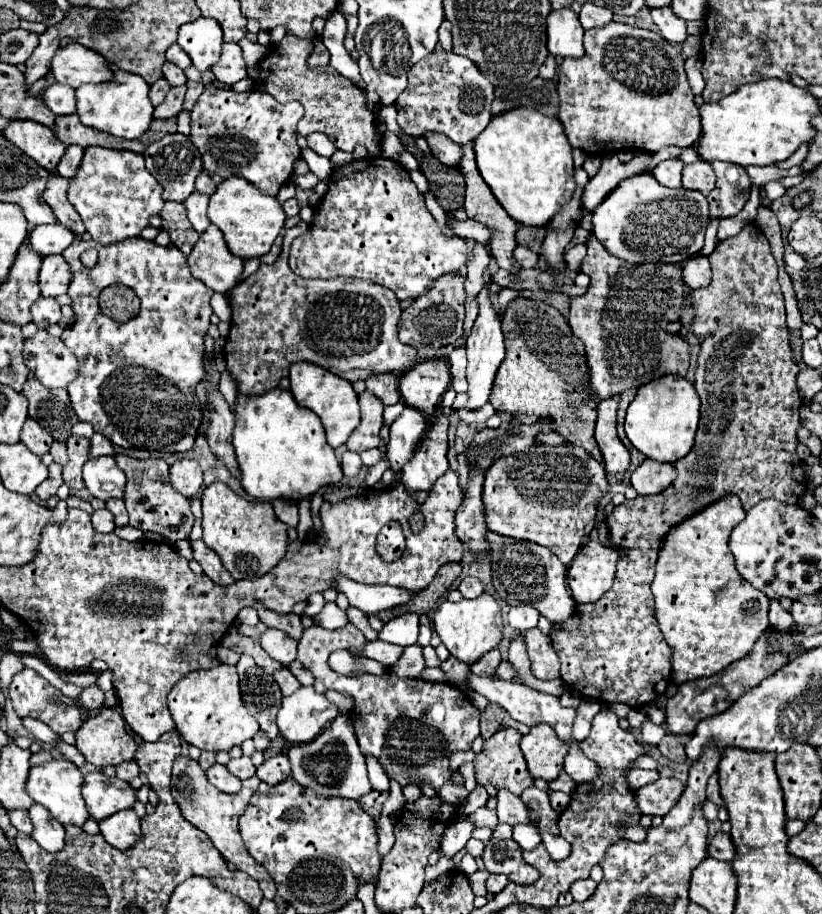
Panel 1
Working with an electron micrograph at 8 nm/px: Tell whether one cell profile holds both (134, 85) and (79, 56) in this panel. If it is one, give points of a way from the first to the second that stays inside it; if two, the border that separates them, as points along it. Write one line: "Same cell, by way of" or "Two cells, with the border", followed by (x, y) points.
Two cells, with the border (76, 89), (86, 84), (103, 84), (112, 80), (114, 78), (114, 71), (110, 66), (111, 63)

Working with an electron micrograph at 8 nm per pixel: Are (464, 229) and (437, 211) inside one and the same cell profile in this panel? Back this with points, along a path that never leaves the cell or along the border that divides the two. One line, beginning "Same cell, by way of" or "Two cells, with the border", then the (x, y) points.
Two cells, with the border (448, 212), (447, 225), (454, 231), (456, 237)

